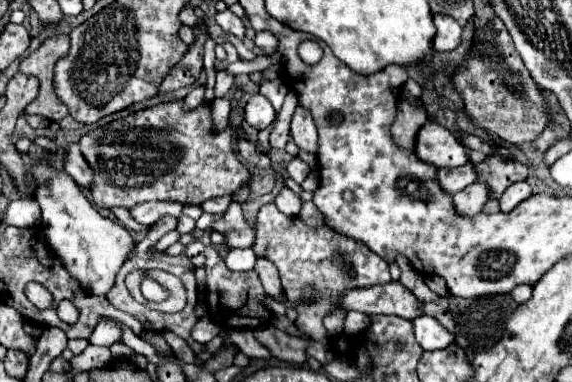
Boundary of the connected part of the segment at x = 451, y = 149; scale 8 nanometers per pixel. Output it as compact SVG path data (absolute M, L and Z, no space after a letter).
M426 121L418 133L414 143L416 155L426 161L440 167L460 167L468 163L466 147L442 125L436 121Z

